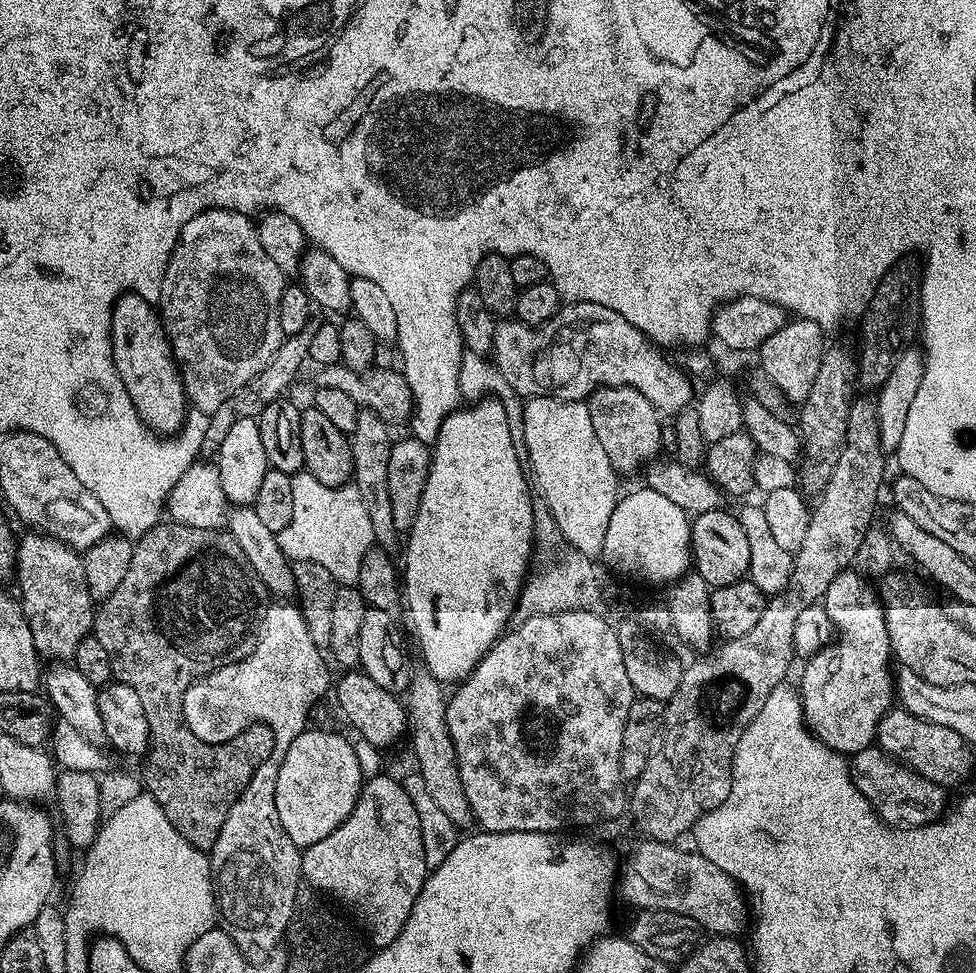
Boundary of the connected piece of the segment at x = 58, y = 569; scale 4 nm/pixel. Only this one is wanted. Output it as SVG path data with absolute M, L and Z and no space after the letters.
M28 530L25 533L25 536L19 537L16 545L14 576L15 579L20 579L18 599L32 631L34 646L41 657L49 656L49 661L71 661L78 650L78 642L82 642L82 638L86 638L92 632L94 619L94 601L86 586L86 570L81 553L39 530Z

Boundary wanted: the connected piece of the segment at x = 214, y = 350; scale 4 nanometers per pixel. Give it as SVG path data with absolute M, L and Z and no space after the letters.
M208 208L194 218L190 218L190 222L186 222L186 226L182 226L180 237L176 239L176 245L170 254L166 270L160 277L160 295L158 297L160 321L164 323L164 332L168 335L168 341L172 347L172 356L176 360L176 365L180 367L180 377L184 383L184 393L188 395L188 403L195 411L197 408L198 411L204 412L203 414L216 412L218 406L222 406L222 402L226 402L226 398L238 394L238 390L242 390L242 386L246 386L246 382L250 382L250 378L257 376L268 365L270 358L274 358L274 350L278 350L278 346L285 338L282 322L278 318L278 306L282 302L286 274L266 255L266 250L262 250L262 242L258 242L256 224L248 220L251 219L245 213L225 208Z

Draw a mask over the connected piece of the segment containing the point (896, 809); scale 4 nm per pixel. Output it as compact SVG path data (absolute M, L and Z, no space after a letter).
M869 746L851 753L850 769L854 786L870 802L876 815L893 828L920 829L924 824L932 824L945 815L945 789L922 778L922 774L907 768L899 760L884 755L879 746Z

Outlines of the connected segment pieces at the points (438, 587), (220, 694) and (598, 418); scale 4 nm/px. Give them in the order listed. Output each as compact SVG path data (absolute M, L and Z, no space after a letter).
M480 398L471 406L460 406L456 411L450 412L448 417L440 423L440 429L436 432L436 443L431 445L432 465L426 478L426 490L422 490L418 518L414 518L414 526L406 536L408 549L404 552L404 564L402 560L402 600L406 608L408 604L408 620L412 623L413 630L416 631L416 640L420 643L421 654L424 655L423 667L444 686L449 686L448 684L456 686L463 682L478 666L480 659L491 650L493 644L504 635L509 627L508 619L511 618L512 612L514 616L517 611L520 594L526 583L524 570L528 566L528 559L534 556L532 530L534 496L530 491L530 480L526 475L521 453L520 456L516 453L516 444L518 448L517 437L512 435L512 427L506 418L504 402L495 398Z
M292 602L274 603L278 604L269 603L259 617L259 632L251 654L195 680L186 690L182 702L184 721L191 732L200 734L210 731L212 720L244 720L240 722L262 722L274 734L272 753L268 760L254 770L248 784L240 791L240 797L236 799L234 806L230 806L230 814L226 814L226 822L222 822L222 830L210 849L219 923L239 948L257 948L260 954L269 953L279 945L276 944L279 940L281 943L285 939L288 924L292 921L296 889L302 884L301 849L297 848L294 842L290 842L286 830L282 830L282 822L278 822L278 806L274 806L278 766L282 766L282 758L286 758L290 742L294 742L294 738L298 738L298 734L302 734L309 727L308 711L312 708L312 701L327 692L329 695L330 692L328 668L324 665L325 653L316 645L314 638L310 638L310 630L306 630L304 615L299 607Z
M622 385L597 387L589 393L586 407L590 410L596 440L602 450L606 450L606 458L610 458L617 473L632 472L640 467L643 469L661 455L661 413L638 390Z

